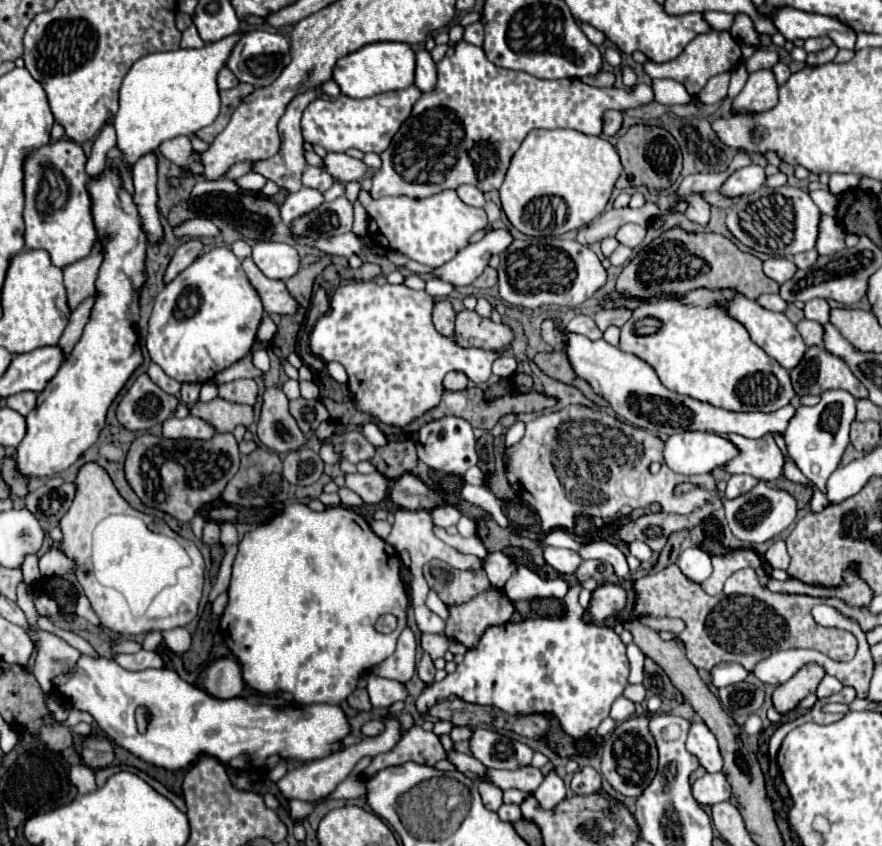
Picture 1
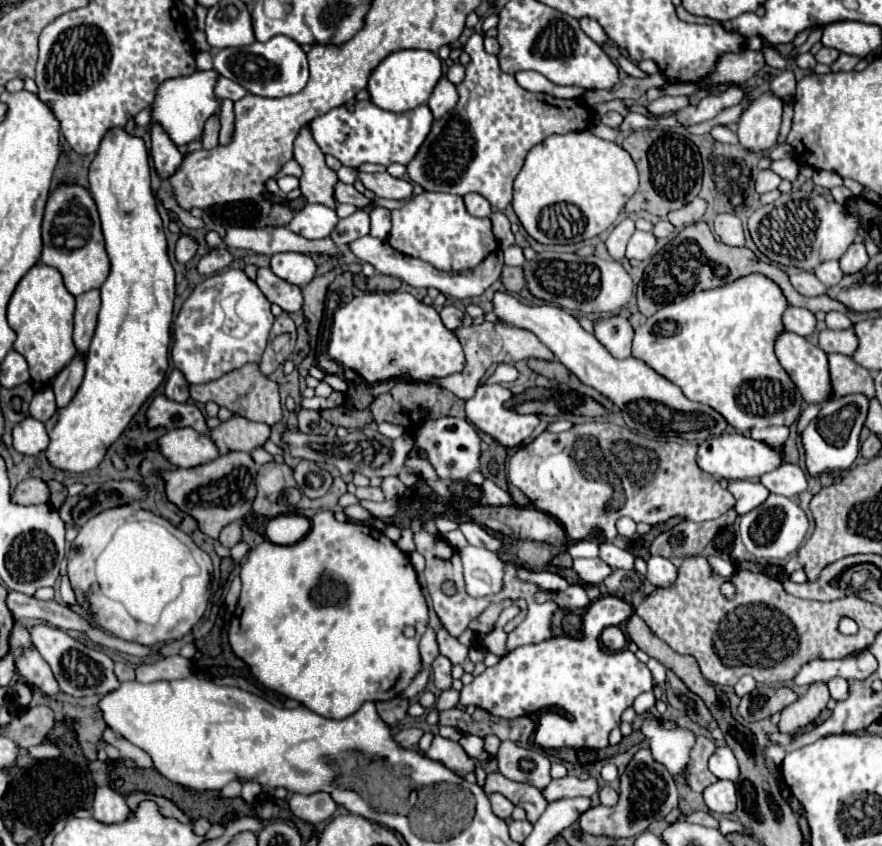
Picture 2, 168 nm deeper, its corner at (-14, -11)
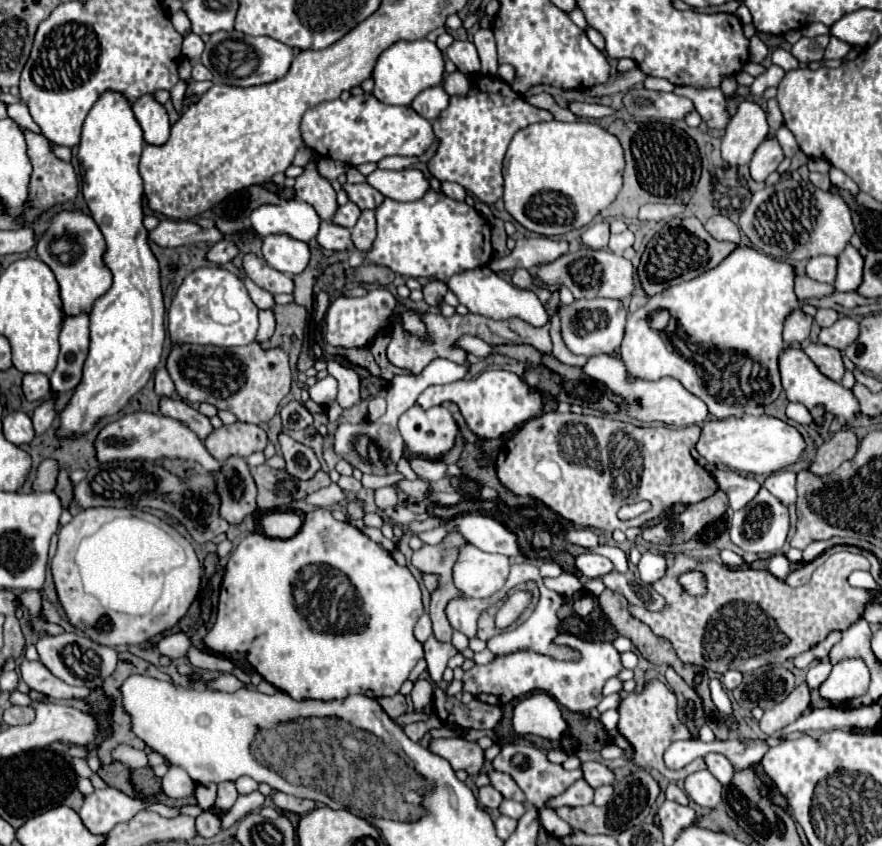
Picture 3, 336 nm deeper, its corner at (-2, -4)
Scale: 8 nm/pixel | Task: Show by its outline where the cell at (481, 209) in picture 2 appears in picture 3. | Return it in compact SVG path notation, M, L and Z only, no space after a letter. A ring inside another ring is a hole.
M443 182L443 184L441 184L441 190L443 190L449 198L453 198L453 200L457 200L457 202L465 202L467 192L465 192L465 188L463 188L461 184L455 184L455 182Z

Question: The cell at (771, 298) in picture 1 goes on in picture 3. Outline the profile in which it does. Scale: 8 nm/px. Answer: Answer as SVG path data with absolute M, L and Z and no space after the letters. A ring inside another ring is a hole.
M795 308L787 320L785 320L785 328L783 328L783 340L787 344L793 342L803 342L809 336L811 330L811 322L813 318L809 314L805 314L801 308Z

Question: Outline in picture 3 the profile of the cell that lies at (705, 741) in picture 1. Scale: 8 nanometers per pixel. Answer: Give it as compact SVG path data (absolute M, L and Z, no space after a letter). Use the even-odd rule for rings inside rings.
M709 752L709 754L705 756L705 764L707 764L707 770L709 770L721 784L729 784L729 782L731 782L735 768L731 766L731 762L729 762L723 754Z

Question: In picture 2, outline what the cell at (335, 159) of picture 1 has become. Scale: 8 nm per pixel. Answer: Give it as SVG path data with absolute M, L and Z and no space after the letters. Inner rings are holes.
M359 173L359 179L377 197L385 199L409 199L413 195L413 183L391 177L389 173Z

